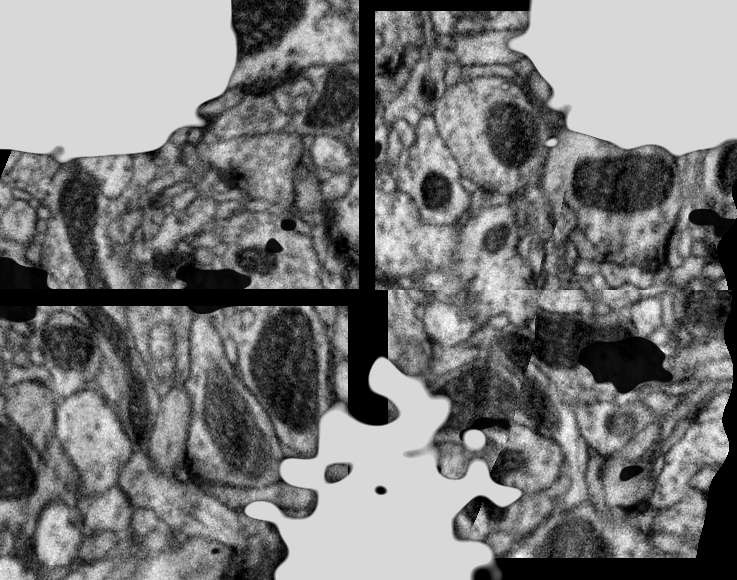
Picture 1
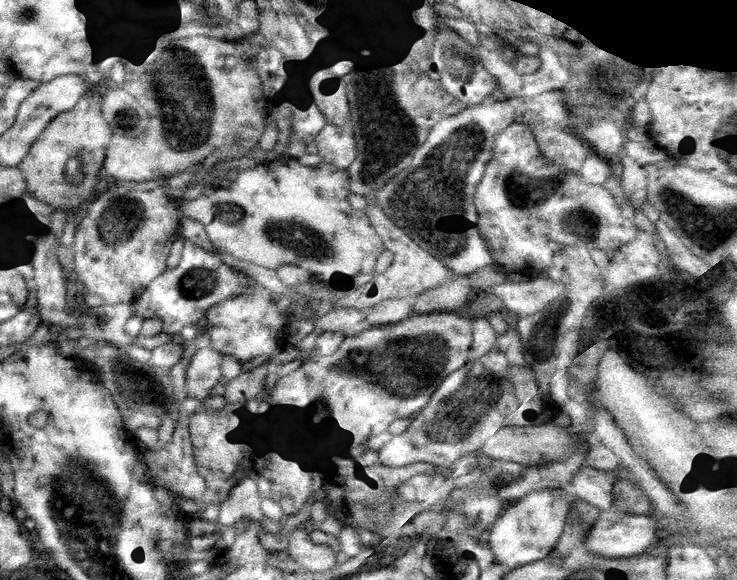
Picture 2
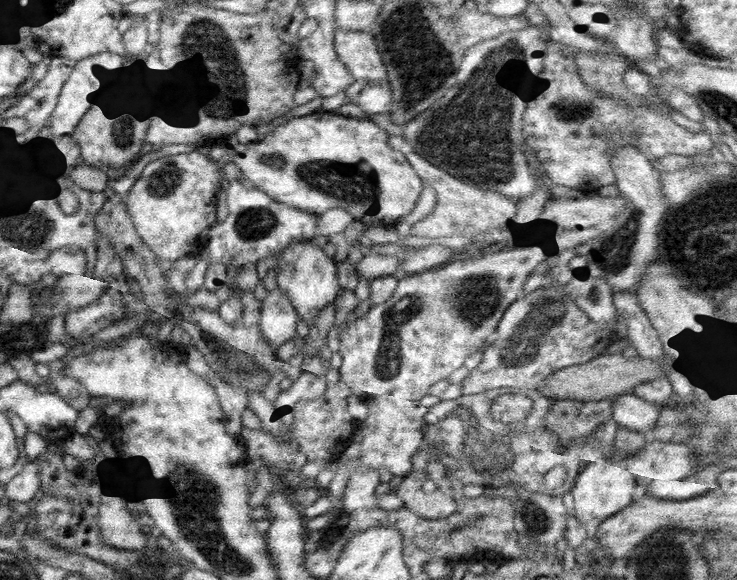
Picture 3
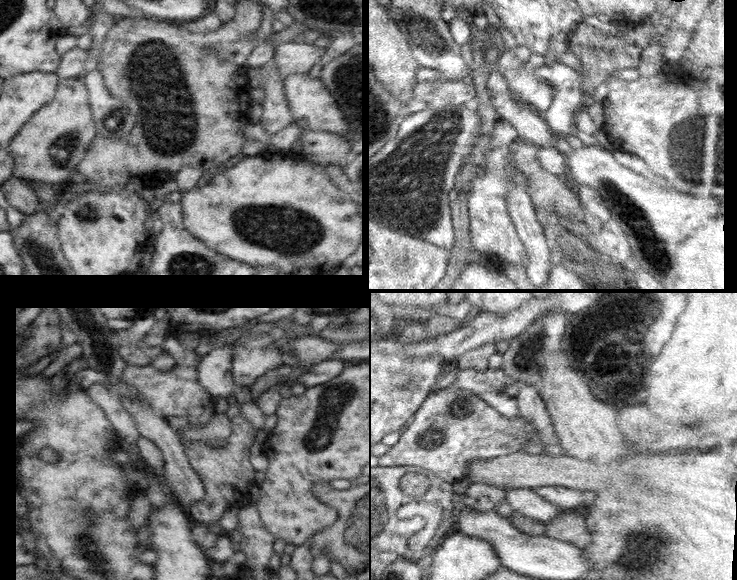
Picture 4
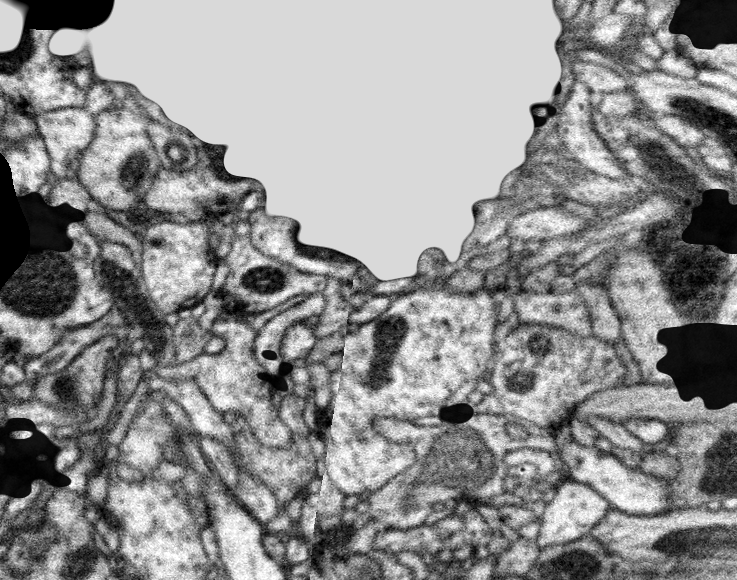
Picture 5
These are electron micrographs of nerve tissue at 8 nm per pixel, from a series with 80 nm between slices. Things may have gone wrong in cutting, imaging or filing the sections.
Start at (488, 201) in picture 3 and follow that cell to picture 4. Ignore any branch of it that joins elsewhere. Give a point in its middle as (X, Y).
(397, 267)

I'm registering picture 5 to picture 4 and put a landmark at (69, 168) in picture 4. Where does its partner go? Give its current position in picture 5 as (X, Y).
(140, 199)

